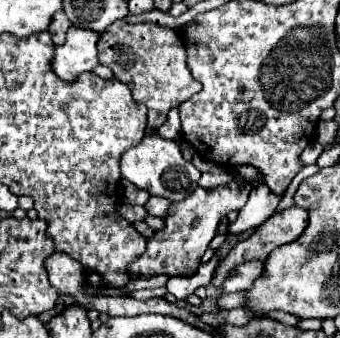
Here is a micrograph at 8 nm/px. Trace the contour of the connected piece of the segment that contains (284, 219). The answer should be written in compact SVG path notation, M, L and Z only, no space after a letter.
M299 206L287 208L285 212L271 216L267 222L263 222L259 228L253 230L251 238L247 238L247 240L239 242L237 246L233 246L229 256L217 268L211 284L215 288L221 288L223 280L227 278L227 274L235 266L239 266L239 264L243 264L251 258L265 260L275 248L293 242L307 228L307 220L309 220L307 210L299 208Z

